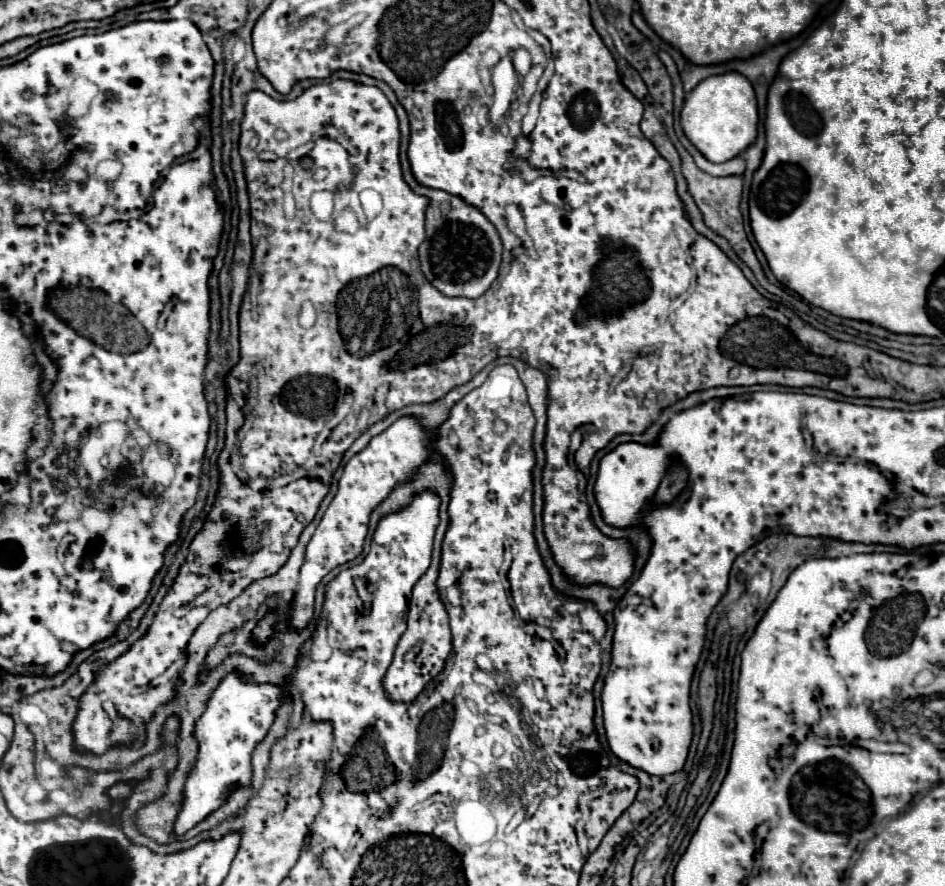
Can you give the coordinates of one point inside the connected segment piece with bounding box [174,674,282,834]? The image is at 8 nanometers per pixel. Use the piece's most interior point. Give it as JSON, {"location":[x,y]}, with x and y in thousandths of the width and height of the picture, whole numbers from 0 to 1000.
{"location":[252,806]}

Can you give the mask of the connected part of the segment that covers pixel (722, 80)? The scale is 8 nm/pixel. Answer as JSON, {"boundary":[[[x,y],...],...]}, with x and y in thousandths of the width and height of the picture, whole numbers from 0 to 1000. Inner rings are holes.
{"boundary":[[[781,81],[751,86],[743,90],[724,115],[720,140],[726,156],[756,183],[768,183],[798,163],[802,153],[802,117],[796,95]]]}

